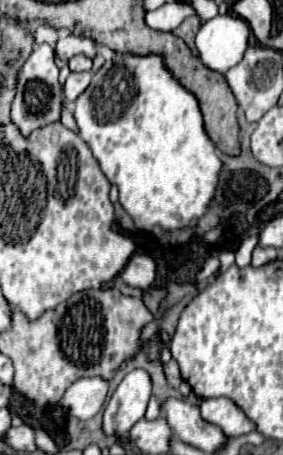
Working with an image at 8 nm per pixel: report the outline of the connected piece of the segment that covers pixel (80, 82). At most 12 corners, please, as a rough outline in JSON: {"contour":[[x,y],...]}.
{"contour":[[70,72],[64,92],[74,102],[90,84],[90,72]]}

